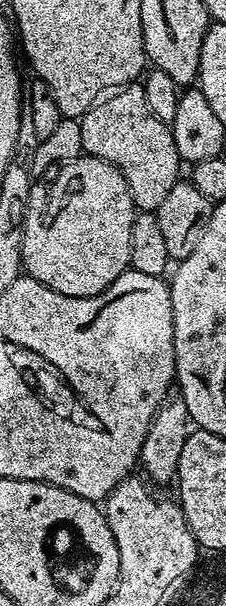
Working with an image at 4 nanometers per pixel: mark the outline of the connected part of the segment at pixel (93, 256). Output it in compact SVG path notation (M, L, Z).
M84 150L72 160L59 163L42 172L31 188L27 219L23 223L24 272L49 289L66 295L91 295L113 285L131 266L129 229L133 229L135 214L137 208L125 177L103 155Z

